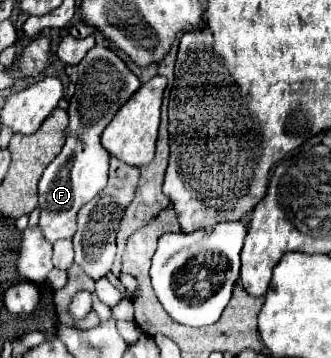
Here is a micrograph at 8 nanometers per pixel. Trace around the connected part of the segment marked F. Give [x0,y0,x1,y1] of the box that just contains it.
[39,47,139,243]

